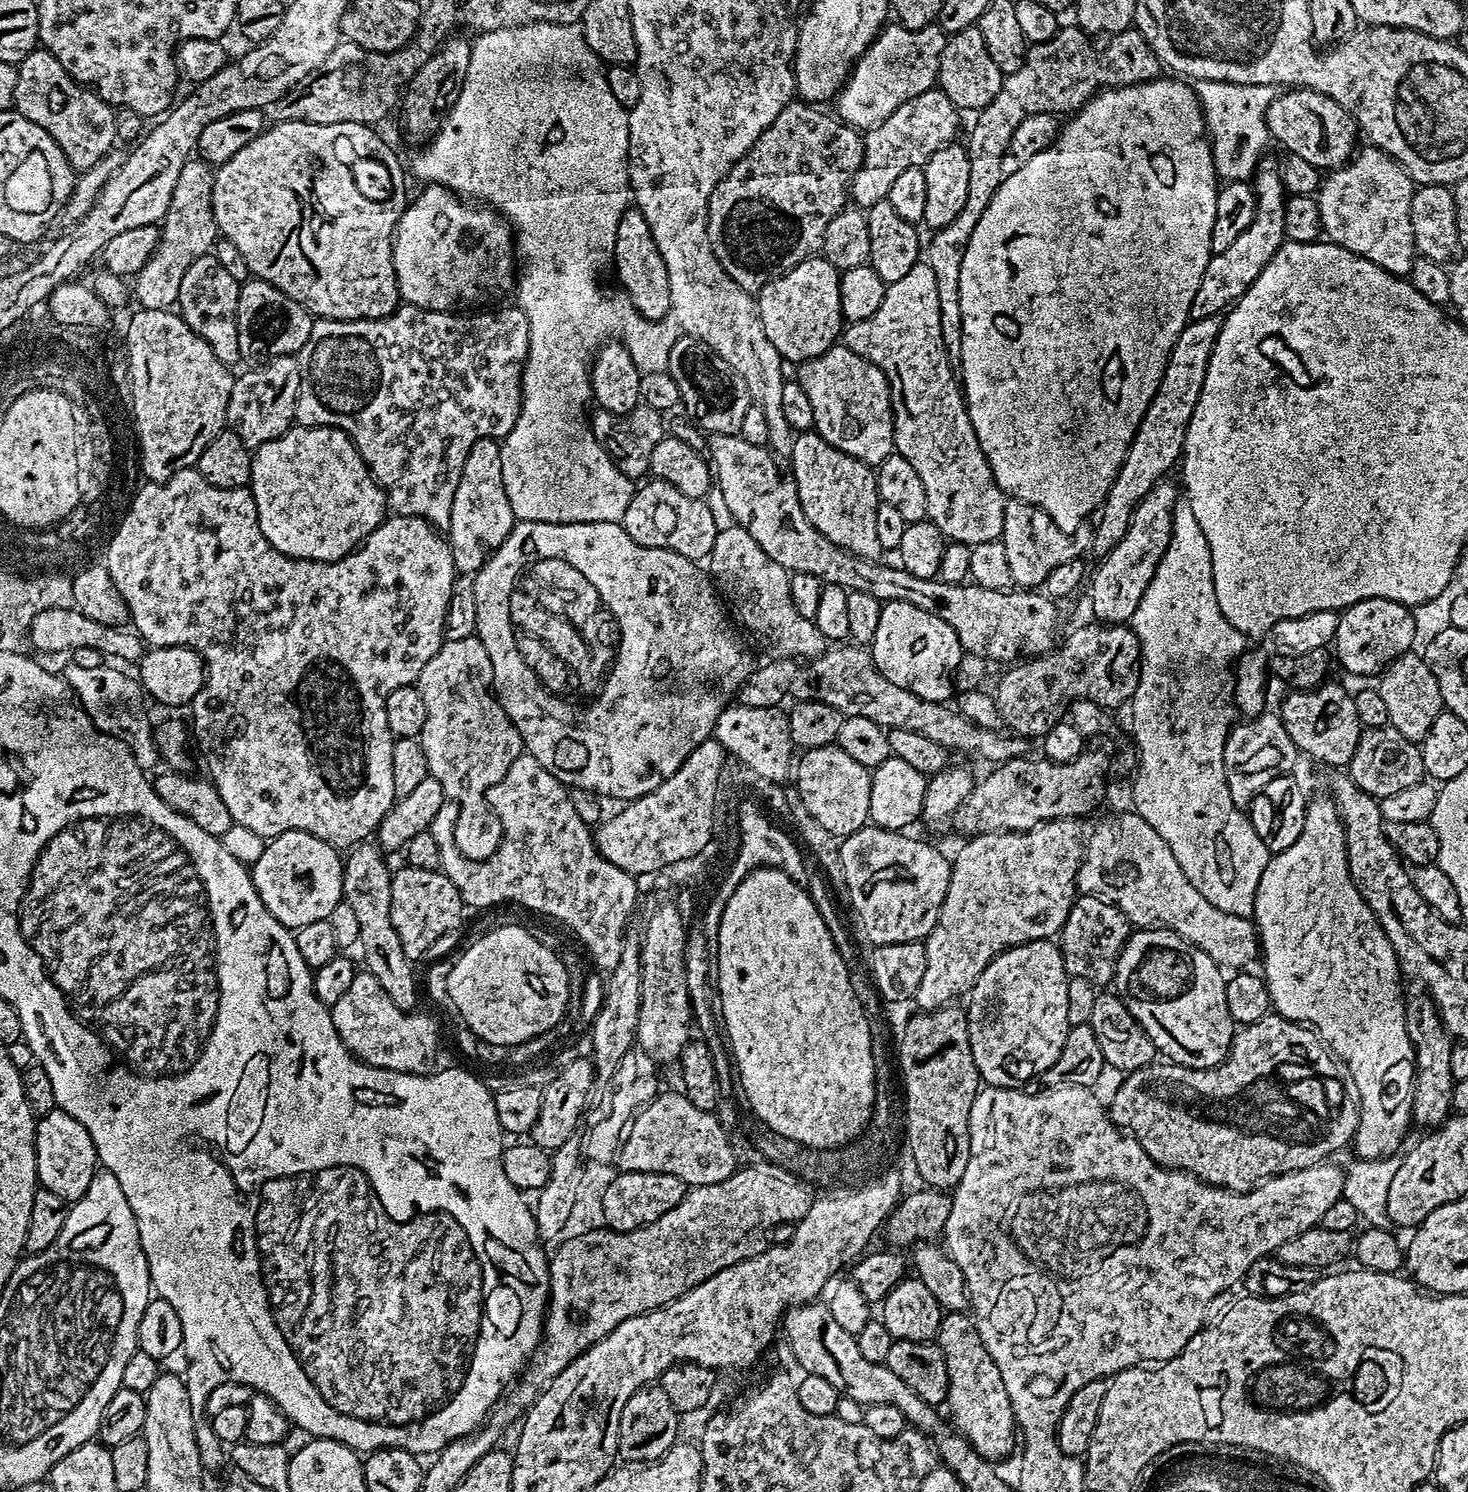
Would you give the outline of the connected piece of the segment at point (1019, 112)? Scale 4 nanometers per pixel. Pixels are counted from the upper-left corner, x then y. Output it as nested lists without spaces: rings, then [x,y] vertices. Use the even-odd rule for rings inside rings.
[[[1062,26],[1050,38],[1041,44],[1031,45],[1022,66],[1018,70],[1007,73],[1002,82],[1002,90],[994,94],[994,102],[979,109],[975,113],[976,121],[972,124],[972,133],[966,139],[968,157],[970,158],[970,187],[966,190],[966,202],[958,213],[958,218],[950,222],[950,226],[942,226],[931,233],[926,240],[926,262],[930,270],[934,270],[934,279],[938,286],[938,318],[942,321],[942,342],[946,346],[948,361],[953,370],[959,369],[962,358],[962,306],[958,302],[958,274],[962,274],[962,258],[966,254],[966,246],[970,242],[970,234],[974,234],[974,226],[978,226],[978,218],[982,218],[982,210],[990,206],[990,198],[998,190],[1001,180],[1006,175],[1006,168],[1000,165],[1000,159],[1008,156],[1010,138],[1014,138],[1014,130],[1018,130],[1022,118],[1039,112],[1053,114],[1072,114],[1091,96],[1105,88],[1125,88],[1131,84],[1141,84],[1147,80],[1155,80],[1161,75],[1162,65],[1158,57],[1150,50],[1146,38],[1136,27],[1109,35],[1108,44],[1094,43],[1093,37],[1081,30],[1079,26]]]

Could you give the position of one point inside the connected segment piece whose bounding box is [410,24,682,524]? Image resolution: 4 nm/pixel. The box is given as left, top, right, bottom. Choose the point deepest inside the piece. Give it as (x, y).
(535, 134)

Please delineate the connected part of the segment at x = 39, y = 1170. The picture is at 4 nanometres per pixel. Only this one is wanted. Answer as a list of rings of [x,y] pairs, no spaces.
[[[57,1107],[50,1114],[37,1119],[36,1179],[39,1187],[50,1190],[50,1194],[58,1194],[58,1198],[75,1202],[86,1194],[97,1171],[96,1147],[82,1122]]]

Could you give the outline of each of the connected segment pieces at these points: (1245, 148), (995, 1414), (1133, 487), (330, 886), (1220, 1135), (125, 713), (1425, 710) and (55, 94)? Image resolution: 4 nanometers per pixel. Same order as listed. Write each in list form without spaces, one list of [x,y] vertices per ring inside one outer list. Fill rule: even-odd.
[[[1197,80],[1194,87],[1204,111],[1208,139],[1212,141],[1217,177],[1224,182],[1251,181],[1265,155],[1264,147],[1270,144],[1264,115],[1278,95],[1277,89],[1270,84],[1231,84],[1225,80]]]
[[[944,1312],[934,1340],[946,1358],[946,1409],[952,1427],[962,1433],[977,1454],[989,1462],[997,1462],[1003,1456],[1010,1455],[1012,1447],[1014,1452],[1018,1444],[1018,1429],[1014,1410],[1010,1406],[1010,1394],[1006,1394],[1002,1374],[998,1374],[998,1366],[994,1358],[990,1358],[990,1350],[986,1350],[978,1334],[975,1319],[968,1312]]]
[[[1220,316],[1189,319],[1182,334],[1178,334],[1178,342],[1174,342],[1174,350],[1170,350],[1170,358],[1166,362],[1158,390],[1154,390],[1154,398],[1150,406],[1146,406],[1146,414],[1142,414],[1142,422],[1114,478],[1114,486],[1110,486],[1104,503],[1098,509],[1100,525],[1092,540],[1097,553],[1106,553],[1122,542],[1122,534],[1126,534],[1138,502],[1146,498],[1153,486],[1165,479],[1169,475],[1168,471],[1175,464],[1177,467],[1183,457],[1186,426],[1190,426],[1190,414],[1194,414],[1194,406],[1198,406],[1198,394],[1202,394],[1202,382],[1206,382],[1206,366],[1218,338],[1220,321]]]
[[[283,832],[280,836],[271,837],[268,844],[260,852],[256,865],[251,865],[252,881],[256,884],[258,898],[266,906],[266,910],[283,928],[295,930],[303,924],[318,922],[326,918],[334,910],[334,906],[342,903],[344,894],[344,861],[341,853],[331,844],[322,842],[305,832]]]
[[[1269,1014],[1253,1024],[1243,1025],[1232,1037],[1228,1056],[1216,1068],[1187,1068],[1171,1062],[1153,1062],[1136,1072],[1127,1073],[1121,1080],[1124,1081],[1121,1082],[1112,1104],[1110,1100],[1111,1111],[1118,1117],[1119,1123],[1136,1137],[1136,1141],[1146,1150],[1146,1154],[1150,1154],[1150,1158],[1163,1168],[1179,1168],[1181,1172],[1190,1172],[1199,1180],[1213,1184],[1216,1188],[1227,1188],[1229,1192],[1246,1192],[1258,1184],[1263,1184],[1272,1176],[1306,1170],[1315,1164],[1325,1163],[1339,1148],[1344,1148],[1347,1144],[1349,1147],[1353,1143],[1356,1127],[1360,1125],[1360,1109],[1357,1101],[1348,1100],[1350,1088],[1346,1083],[1345,1073],[1338,1070],[1337,1061],[1328,1051],[1324,1041],[1308,1025],[1295,1024],[1292,1020],[1275,1014]]]
[[[70,663],[63,672],[62,680],[71,686],[73,697],[80,701],[81,708],[97,730],[121,740],[132,751],[132,757],[140,768],[151,770],[155,766],[158,753],[153,736],[154,724],[148,721],[148,712],[144,709],[145,697],[133,677],[131,680],[120,668],[105,666],[86,670],[83,666]]]
[[[1415,651],[1405,652],[1384,669],[1379,680],[1378,687],[1386,702],[1390,727],[1398,730],[1398,734],[1402,734],[1402,738],[1407,740],[1424,740],[1430,726],[1434,726],[1434,718],[1445,711],[1442,690],[1438,690],[1438,678],[1434,678],[1428,661]]]
[[[42,46],[37,47],[18,65],[16,73],[18,86],[12,95],[15,111],[30,118],[30,122],[42,126],[42,130],[46,130],[46,134],[58,142],[73,170],[85,172],[94,166],[94,162],[113,151],[117,143],[114,134],[116,112],[113,106],[91,88],[84,87],[70,74],[66,74],[66,70],[62,70],[62,62],[58,62],[54,54]]]

